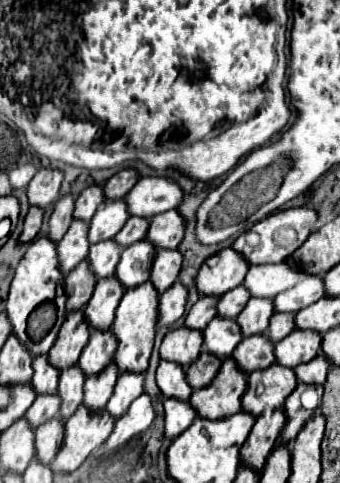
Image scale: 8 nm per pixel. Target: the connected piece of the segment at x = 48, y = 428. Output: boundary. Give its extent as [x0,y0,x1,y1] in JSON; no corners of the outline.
[34,419,64,465]

